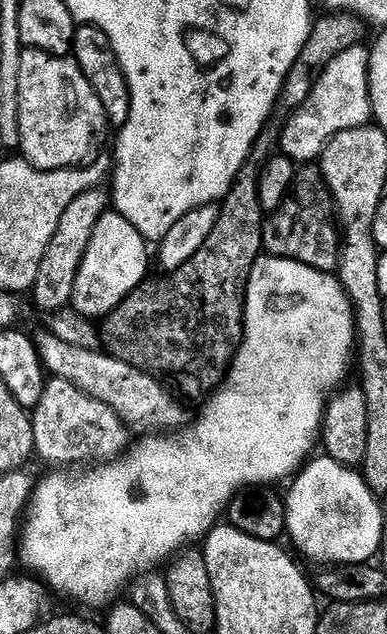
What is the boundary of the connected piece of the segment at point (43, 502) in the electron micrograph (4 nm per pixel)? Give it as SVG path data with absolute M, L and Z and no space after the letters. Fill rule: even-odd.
M264 255L257 260L252 269L252 276L248 279L248 296L244 298L244 343L240 346L236 358L226 374L226 380L211 397L207 398L204 414L196 421L196 429L189 431L185 437L178 435L148 435L145 441L131 446L130 455L123 459L113 460L111 463L101 464L100 469L92 469L81 477L72 478L68 471L52 471L49 477L35 482L32 500L22 518L22 536L18 541L18 561L29 569L29 574L38 575L39 580L49 590L57 589L60 593L76 593L80 601L89 601L92 605L104 605L107 601L115 602L124 584L135 575L139 569L148 569L159 561L167 562L175 558L185 548L187 541L199 542L207 538L216 528L222 515L227 514L228 506L236 499L237 493L253 487L268 487L272 481L280 481L283 477L291 478L305 464L304 461L312 452L322 437L324 427L324 411L328 408L330 395L345 384L344 376L348 373L348 364L353 364L352 348L358 345L358 317L354 312L354 304L347 290L332 273L323 273L309 265L291 261L285 257Z

